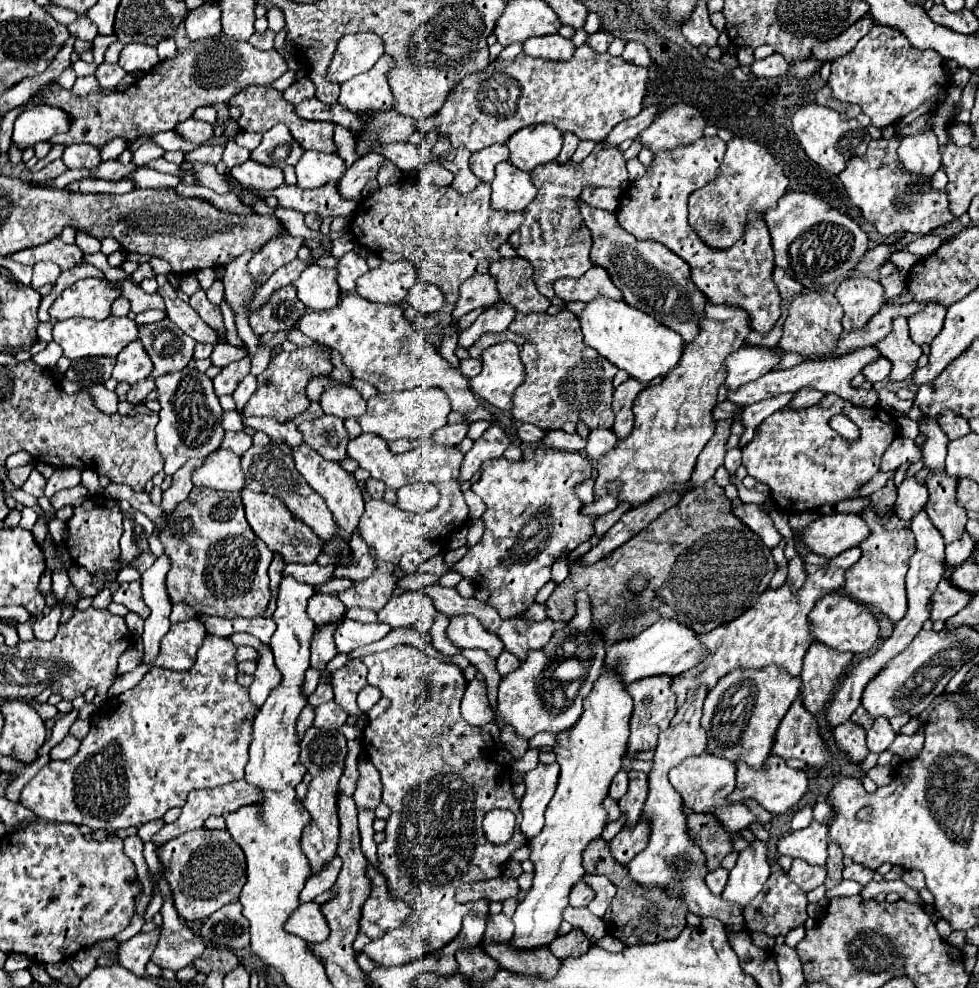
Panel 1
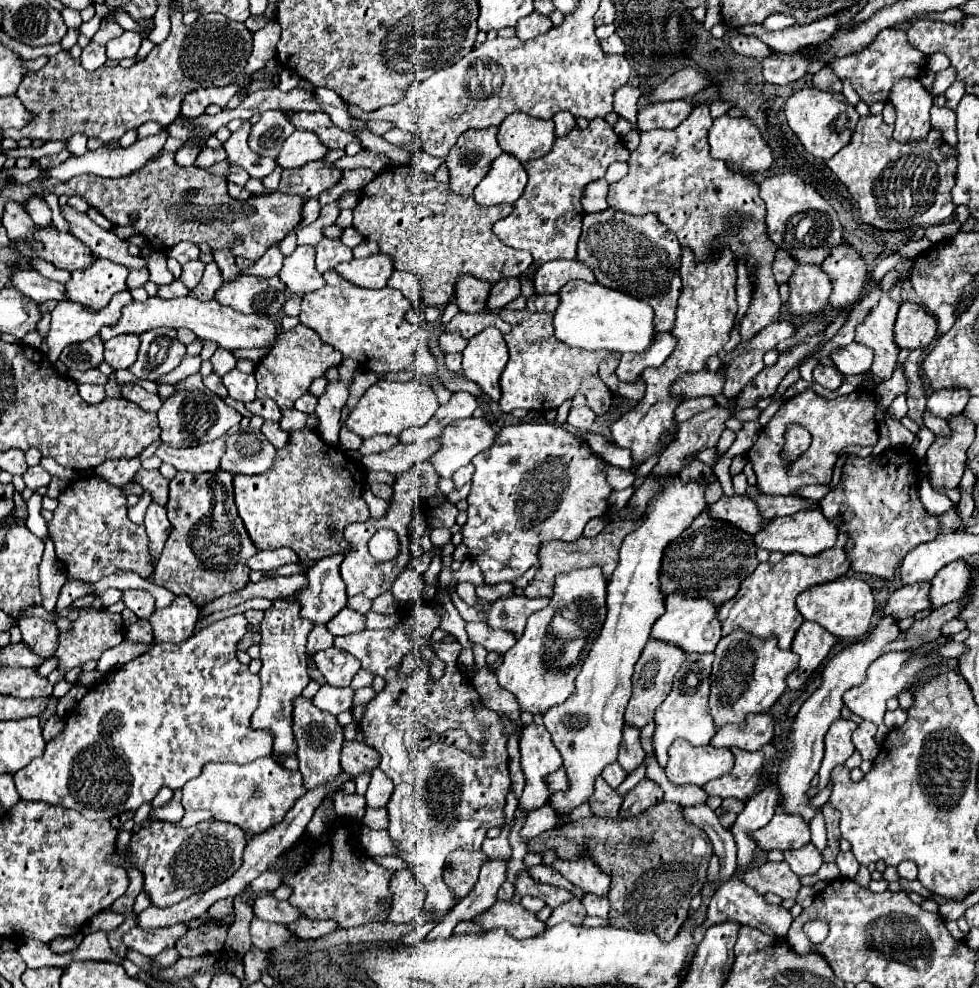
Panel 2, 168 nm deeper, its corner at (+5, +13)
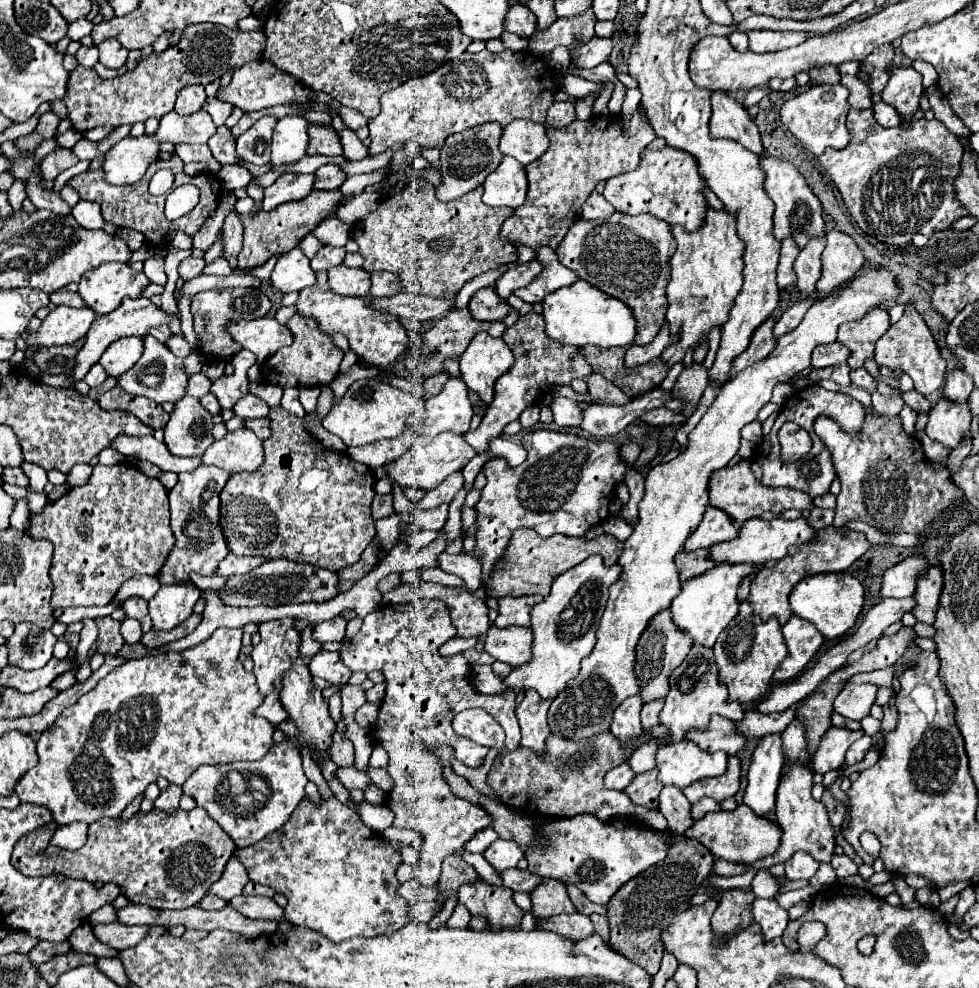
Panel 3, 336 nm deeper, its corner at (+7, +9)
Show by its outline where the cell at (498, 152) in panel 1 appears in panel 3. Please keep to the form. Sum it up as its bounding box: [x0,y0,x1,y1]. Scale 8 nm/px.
[437,123,503,201]

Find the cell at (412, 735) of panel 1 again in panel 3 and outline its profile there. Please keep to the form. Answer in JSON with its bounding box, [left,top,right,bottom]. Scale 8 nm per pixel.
[339,599,519,885]

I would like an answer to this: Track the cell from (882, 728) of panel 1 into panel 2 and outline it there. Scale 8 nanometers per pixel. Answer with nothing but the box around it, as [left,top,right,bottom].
[853,721,879,761]

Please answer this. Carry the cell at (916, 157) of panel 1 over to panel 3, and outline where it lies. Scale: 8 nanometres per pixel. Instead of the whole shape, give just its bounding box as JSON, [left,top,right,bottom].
[881,67,921,127]

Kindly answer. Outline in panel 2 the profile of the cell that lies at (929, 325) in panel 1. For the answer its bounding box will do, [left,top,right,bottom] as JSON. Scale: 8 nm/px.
[895,301,937,349]

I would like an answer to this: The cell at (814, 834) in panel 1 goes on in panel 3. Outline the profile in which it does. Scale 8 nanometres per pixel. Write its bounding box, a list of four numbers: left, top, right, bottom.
[685,805,781,863]

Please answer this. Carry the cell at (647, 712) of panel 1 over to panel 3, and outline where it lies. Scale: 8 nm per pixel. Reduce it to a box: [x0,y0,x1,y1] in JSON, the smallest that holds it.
[635,609,693,703]

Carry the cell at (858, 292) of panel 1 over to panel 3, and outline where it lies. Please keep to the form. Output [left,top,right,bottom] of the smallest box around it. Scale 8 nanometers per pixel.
[817,231,865,295]

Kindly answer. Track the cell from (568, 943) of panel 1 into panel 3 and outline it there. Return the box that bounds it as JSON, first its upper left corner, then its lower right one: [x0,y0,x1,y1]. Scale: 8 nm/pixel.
[533,879,577,919]

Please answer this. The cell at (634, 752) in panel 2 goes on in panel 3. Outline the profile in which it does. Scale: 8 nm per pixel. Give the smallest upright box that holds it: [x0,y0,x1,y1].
[611,697,641,747]

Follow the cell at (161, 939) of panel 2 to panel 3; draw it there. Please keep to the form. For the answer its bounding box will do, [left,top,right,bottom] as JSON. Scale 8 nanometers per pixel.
[93,923,149,951]

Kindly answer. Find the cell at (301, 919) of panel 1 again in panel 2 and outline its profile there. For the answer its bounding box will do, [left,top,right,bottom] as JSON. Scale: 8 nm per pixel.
[253,893,301,925]

